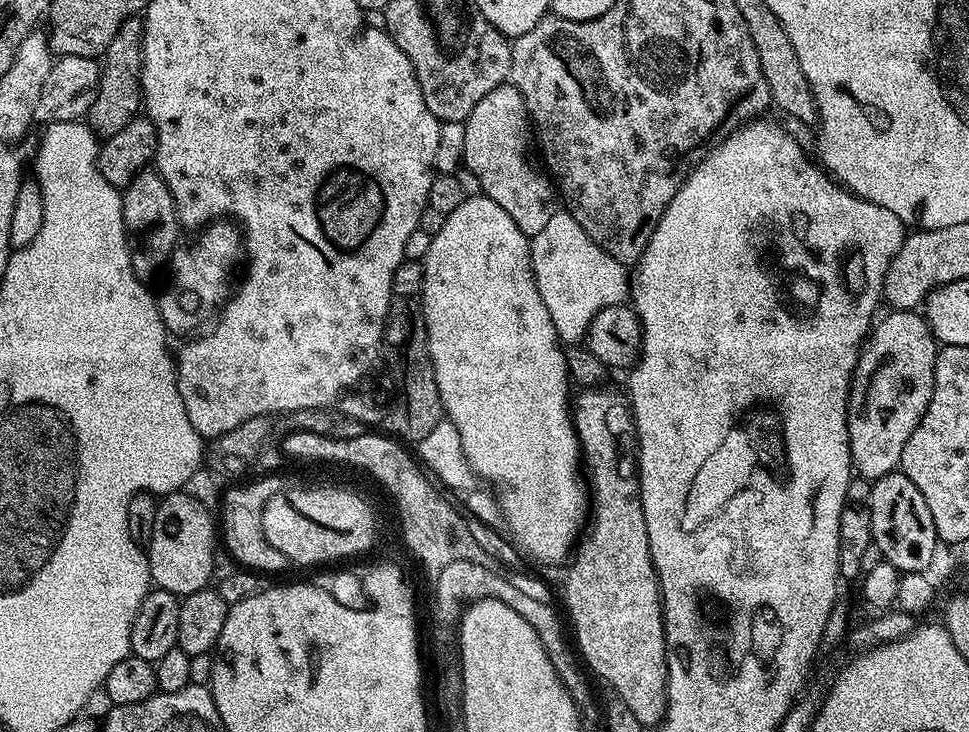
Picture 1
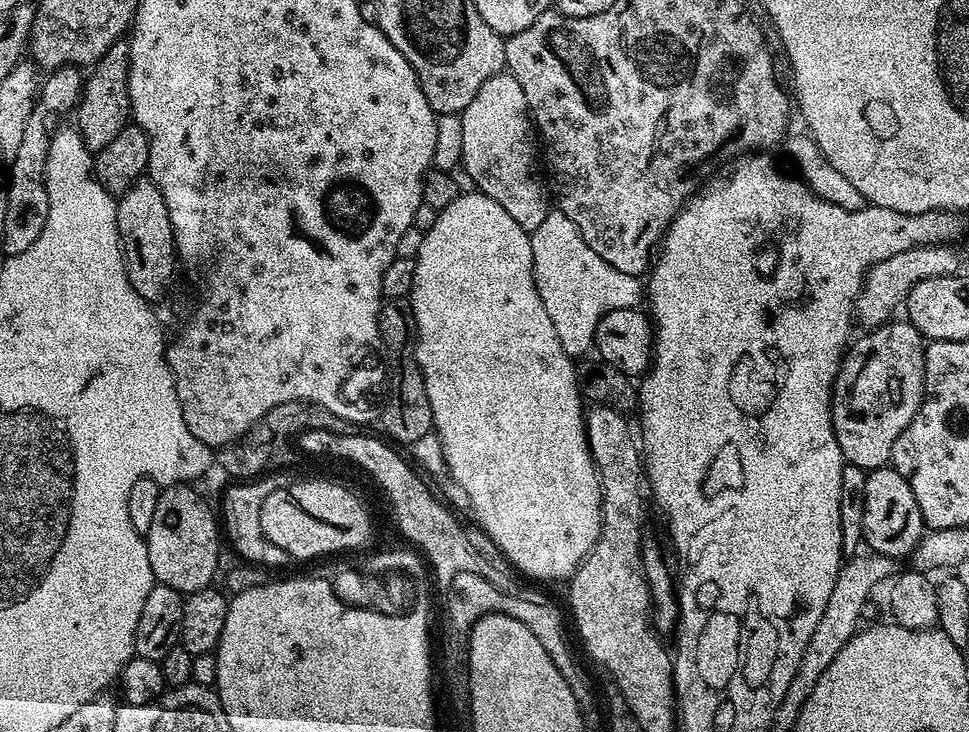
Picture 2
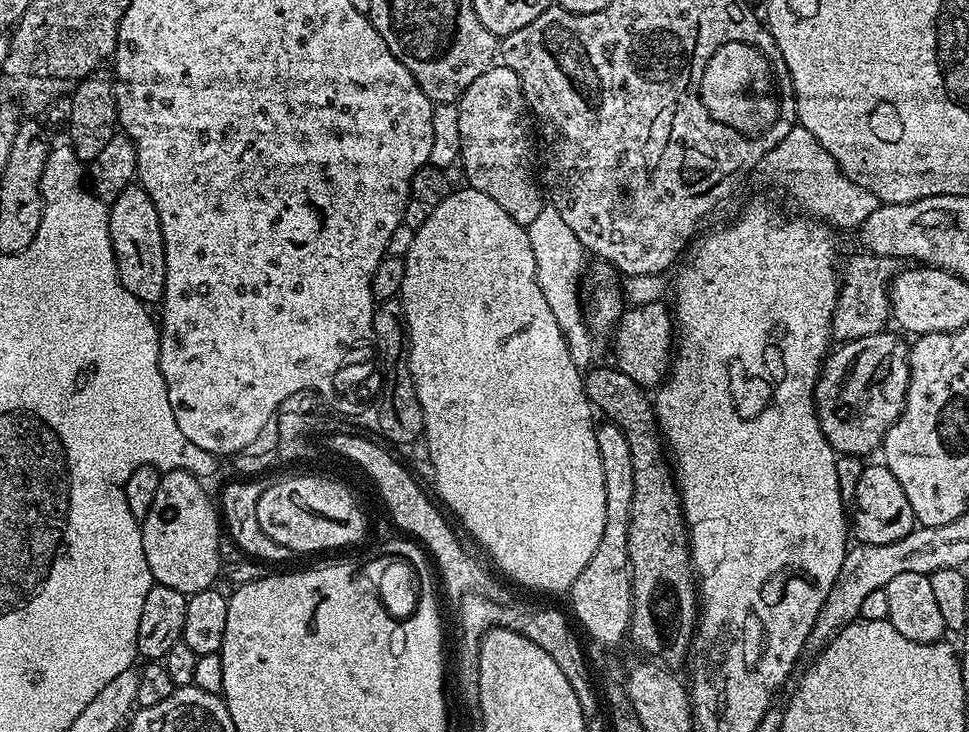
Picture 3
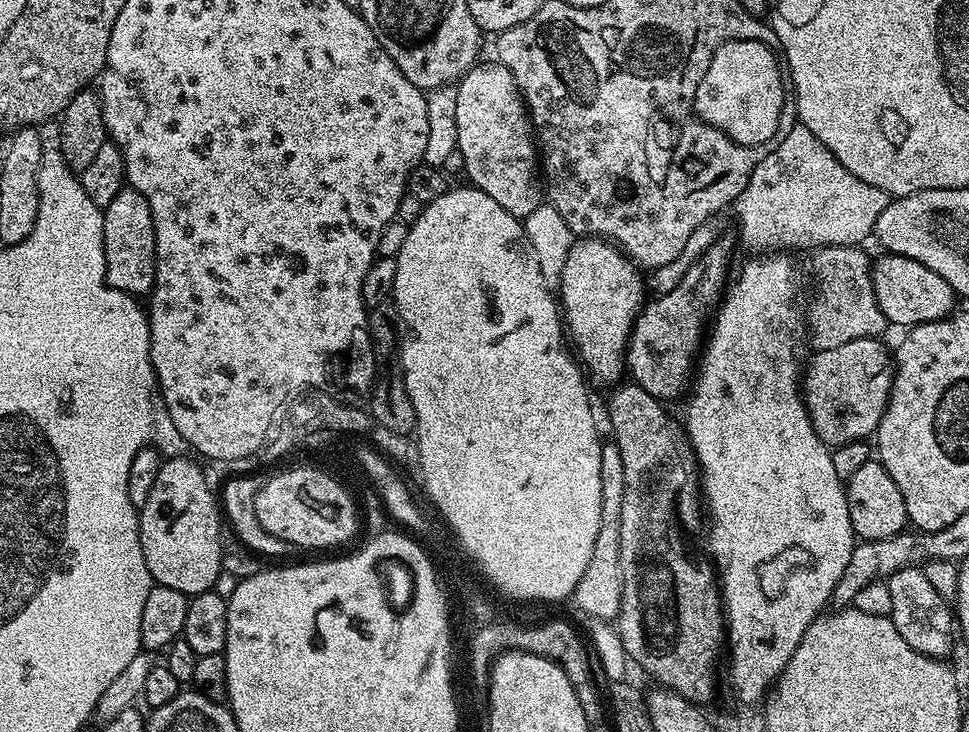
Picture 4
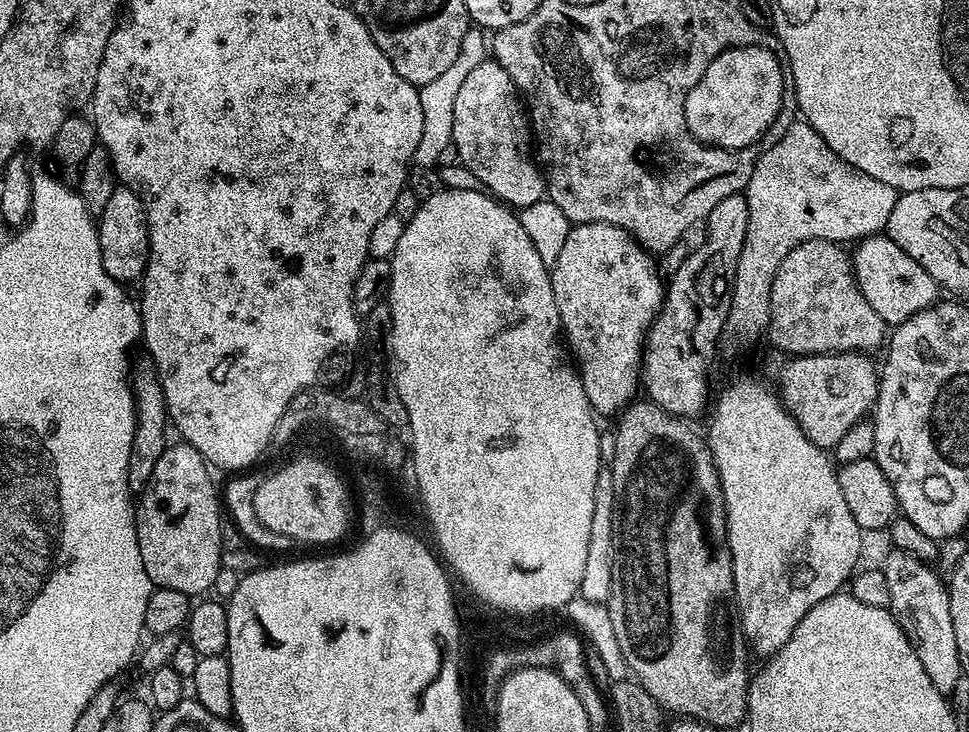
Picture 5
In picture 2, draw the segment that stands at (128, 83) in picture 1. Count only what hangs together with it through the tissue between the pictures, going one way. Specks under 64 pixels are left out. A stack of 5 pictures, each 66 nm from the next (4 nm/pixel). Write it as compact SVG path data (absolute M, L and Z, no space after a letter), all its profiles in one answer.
M118 42L102 54L98 63L91 65L90 71L83 81L83 89L79 93L78 103L74 108L76 121L74 127L86 142L89 152L95 154L102 150L130 122L130 94L128 93L128 45Z

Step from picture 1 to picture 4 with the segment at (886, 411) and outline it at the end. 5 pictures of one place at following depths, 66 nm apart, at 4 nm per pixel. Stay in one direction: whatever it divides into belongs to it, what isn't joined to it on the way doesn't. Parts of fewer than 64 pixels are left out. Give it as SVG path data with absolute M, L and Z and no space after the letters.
M858 338L854 342L845 342L843 346L834 346L830 350L819 350L812 361L807 361L802 376L804 405L808 407L810 422L823 444L839 446L864 442L875 433L882 422L882 416L892 393L892 374L894 356L880 338Z

